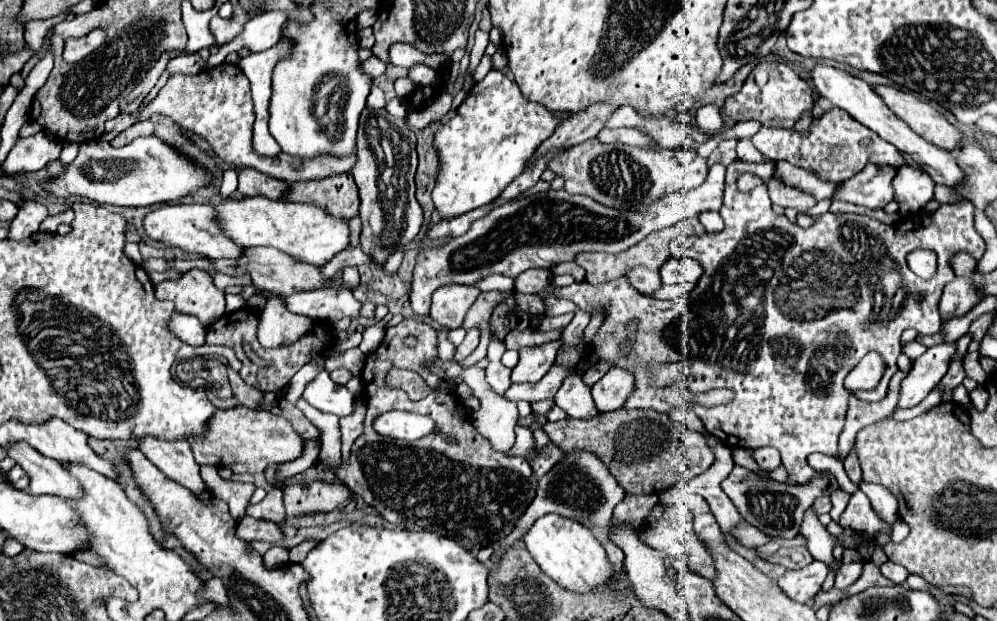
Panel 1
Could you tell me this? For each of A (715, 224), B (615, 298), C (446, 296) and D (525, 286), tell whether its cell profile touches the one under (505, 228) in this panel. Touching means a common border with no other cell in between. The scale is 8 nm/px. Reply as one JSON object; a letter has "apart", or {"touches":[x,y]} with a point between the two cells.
{"A":{"touches":[707,211]},"B":{"touches":[724,188]},"C":{"touches":[443,286]},"D":{"touches":[533,268]}}

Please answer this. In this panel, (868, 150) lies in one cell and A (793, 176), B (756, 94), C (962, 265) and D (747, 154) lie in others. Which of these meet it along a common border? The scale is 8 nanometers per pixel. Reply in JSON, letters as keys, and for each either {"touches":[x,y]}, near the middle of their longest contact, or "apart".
{"A":{"touches":[806,170]},"B":{"touches":[778,127]},"C":"apart","D":{"touches":[758,150]}}

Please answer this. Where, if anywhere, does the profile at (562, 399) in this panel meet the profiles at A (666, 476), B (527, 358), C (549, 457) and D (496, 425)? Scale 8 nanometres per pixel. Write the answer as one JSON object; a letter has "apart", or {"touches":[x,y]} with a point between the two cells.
{"A":{"touches":[584,418]},"B":"apart","C":"apart","D":"apart"}

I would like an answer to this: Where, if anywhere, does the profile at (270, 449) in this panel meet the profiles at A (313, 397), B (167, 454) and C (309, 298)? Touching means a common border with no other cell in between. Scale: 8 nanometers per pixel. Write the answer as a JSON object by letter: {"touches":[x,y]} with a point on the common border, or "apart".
{"A":"apart","B":{"touches":[192,453]},"C":"apart"}

